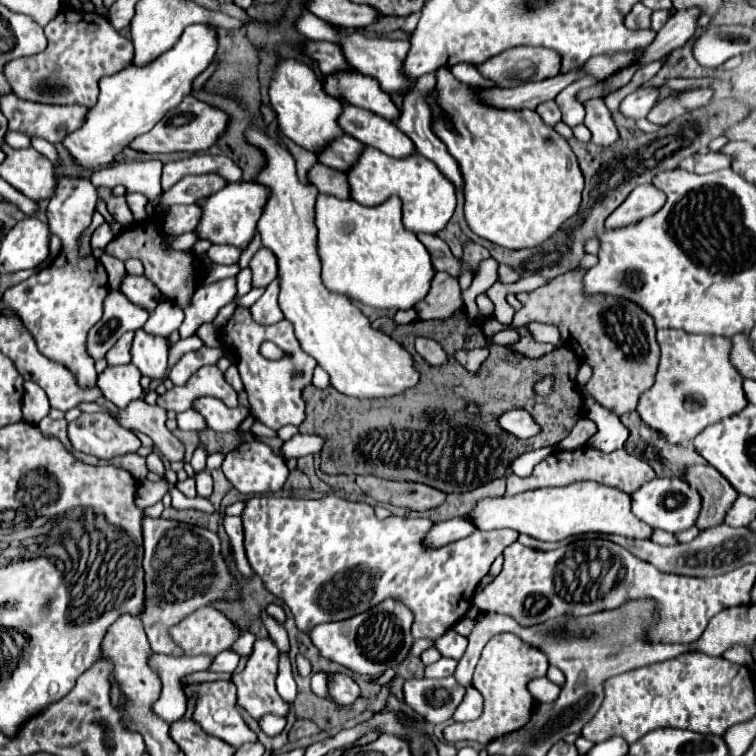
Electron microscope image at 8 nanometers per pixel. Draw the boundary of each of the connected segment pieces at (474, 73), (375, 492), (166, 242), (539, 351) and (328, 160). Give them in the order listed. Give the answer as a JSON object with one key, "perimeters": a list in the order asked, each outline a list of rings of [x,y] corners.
{"perimeters":[[[[460,62],[458,66],[454,66],[454,68],[452,68],[452,74],[454,74],[460,82],[464,82],[464,84],[480,84],[480,86],[484,86],[484,88],[494,86],[494,82],[488,82],[486,78],[482,78],[480,72],[478,72],[472,64],[466,64],[466,62]]],[[[356,476],[358,488],[372,496],[378,502],[404,506],[408,510],[432,510],[444,504],[446,494],[434,490],[432,486],[422,486],[420,482],[406,482],[406,480],[382,480],[378,476]]],[[[150,218],[146,222],[138,222],[136,226],[124,228],[122,232],[118,232],[106,246],[106,254],[126,262],[130,258],[138,258],[142,260],[144,268],[146,268],[146,278],[152,280],[176,306],[186,308],[192,302],[192,296],[204,276],[204,270],[194,266],[196,256],[190,250],[174,250],[172,244],[178,236],[170,234],[166,230],[160,228],[158,218]]],[[[520,328],[520,342],[514,344],[514,350],[526,354],[526,356],[542,356],[542,354],[548,354],[552,352],[556,346],[554,344],[544,344],[544,342],[538,342],[528,328]]],[[[340,136],[336,138],[326,150],[322,150],[318,154],[318,162],[334,168],[334,170],[340,170],[340,172],[348,172],[360,158],[362,150],[366,146],[360,144],[358,140],[350,138],[350,136]]]]}

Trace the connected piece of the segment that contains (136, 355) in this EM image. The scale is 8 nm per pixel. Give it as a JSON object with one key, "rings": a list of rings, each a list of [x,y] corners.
{"rings":[[[138,328],[132,342],[132,364],[144,376],[162,378],[166,372],[170,342],[164,336],[148,334],[144,328]]]}

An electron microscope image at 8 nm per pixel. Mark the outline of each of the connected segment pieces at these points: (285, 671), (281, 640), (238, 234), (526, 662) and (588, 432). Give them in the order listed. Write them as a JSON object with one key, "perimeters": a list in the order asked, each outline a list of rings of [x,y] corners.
{"perimeters":[[[[280,653],[276,689],[285,702],[292,704],[297,696],[297,684],[294,681],[291,664],[286,653]]],[[[262,612],[262,622],[264,622],[270,638],[274,640],[274,644],[276,644],[282,652],[288,652],[288,636],[286,636],[284,626],[278,624],[274,618],[270,618],[266,612]]],[[[254,180],[226,184],[220,192],[198,202],[204,210],[202,220],[196,228],[200,238],[210,240],[212,244],[234,244],[234,246],[246,248],[246,244],[250,242],[250,238],[256,232],[256,222],[268,202],[268,198],[270,198],[270,188],[266,188]]],[[[502,632],[484,646],[482,650],[484,660],[480,656],[480,662],[474,672],[474,686],[484,696],[486,710],[478,720],[462,722],[462,724],[450,724],[444,728],[444,740],[446,742],[458,742],[458,740],[478,740],[480,744],[488,744],[490,740],[504,736],[512,730],[522,728],[530,720],[530,712],[534,708],[534,700],[526,688],[526,684],[534,678],[540,678],[546,674],[548,660],[546,656],[522,642],[516,634]]],[[[580,418],[572,432],[558,444],[562,450],[576,450],[586,444],[586,440],[596,432],[596,426],[588,418]]]]}

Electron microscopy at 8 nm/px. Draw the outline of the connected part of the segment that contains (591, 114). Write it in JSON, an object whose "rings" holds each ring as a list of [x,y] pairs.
{"rings":[[[588,100],[584,104],[584,108],[586,108],[584,124],[592,132],[592,142],[598,146],[612,146],[620,138],[620,134],[618,134],[618,128],[616,128],[612,114],[606,108],[604,100],[598,100],[598,102]]]}

